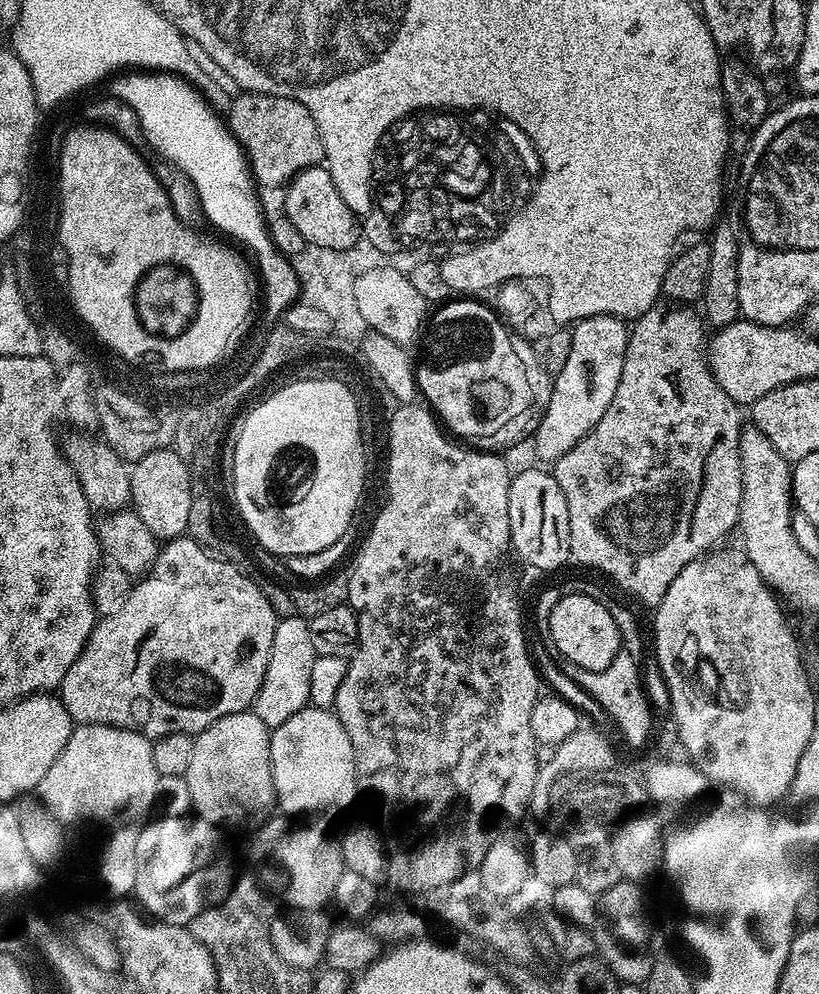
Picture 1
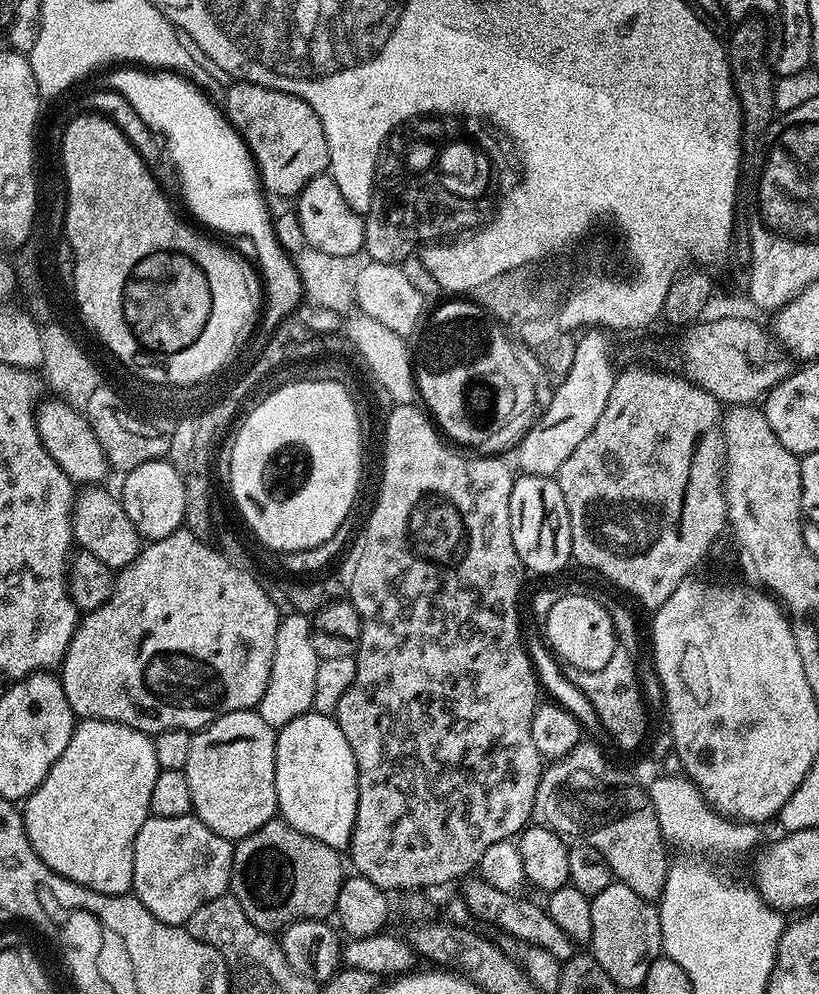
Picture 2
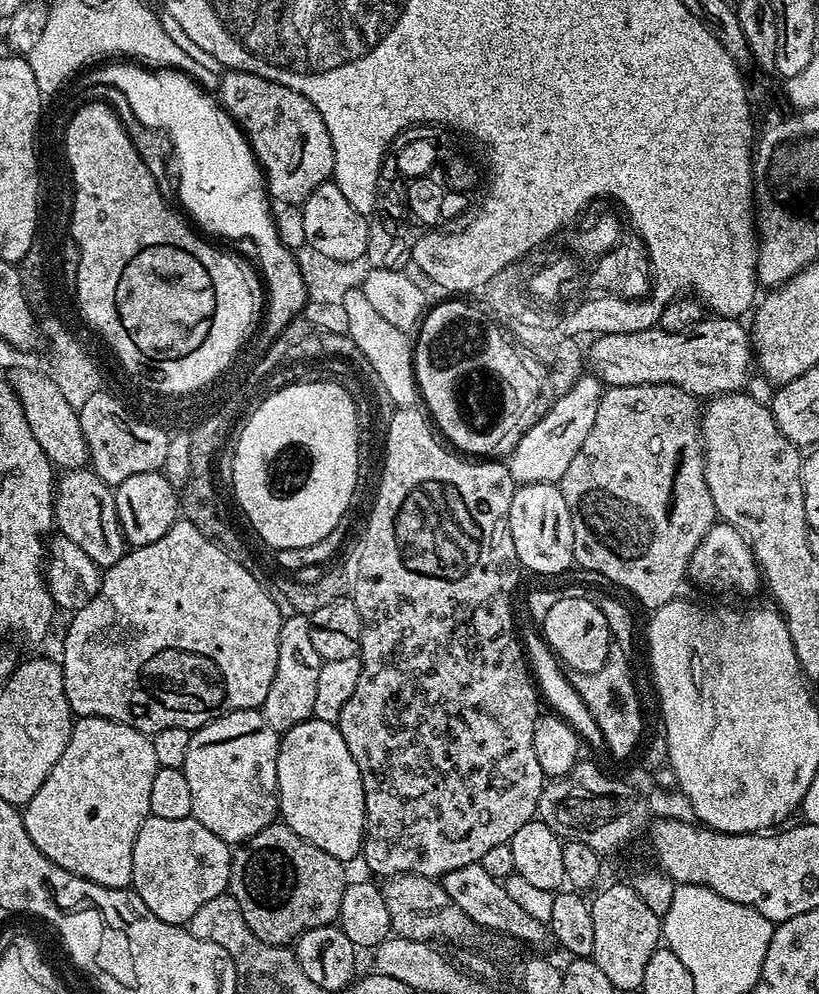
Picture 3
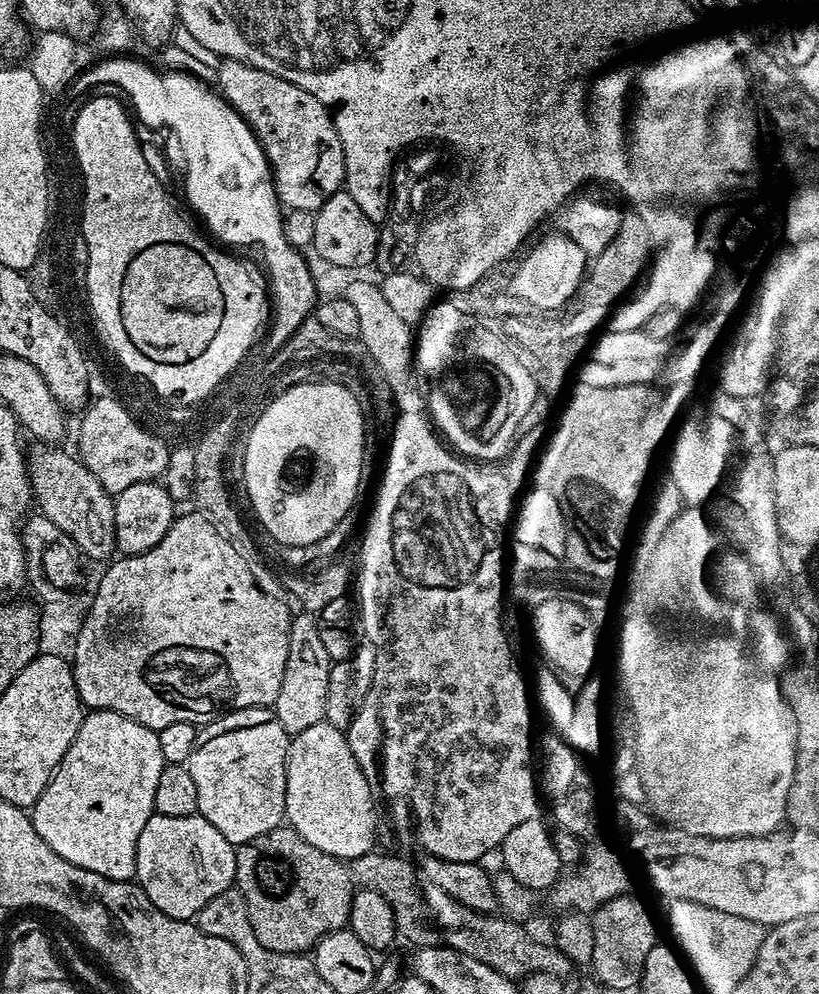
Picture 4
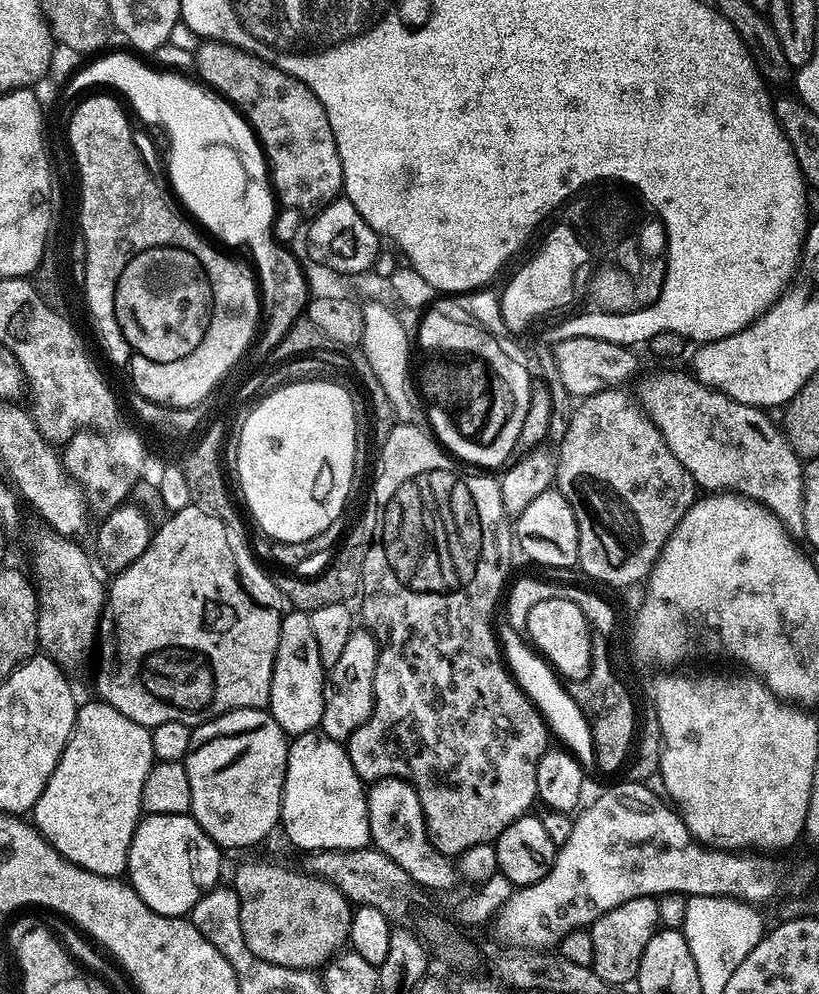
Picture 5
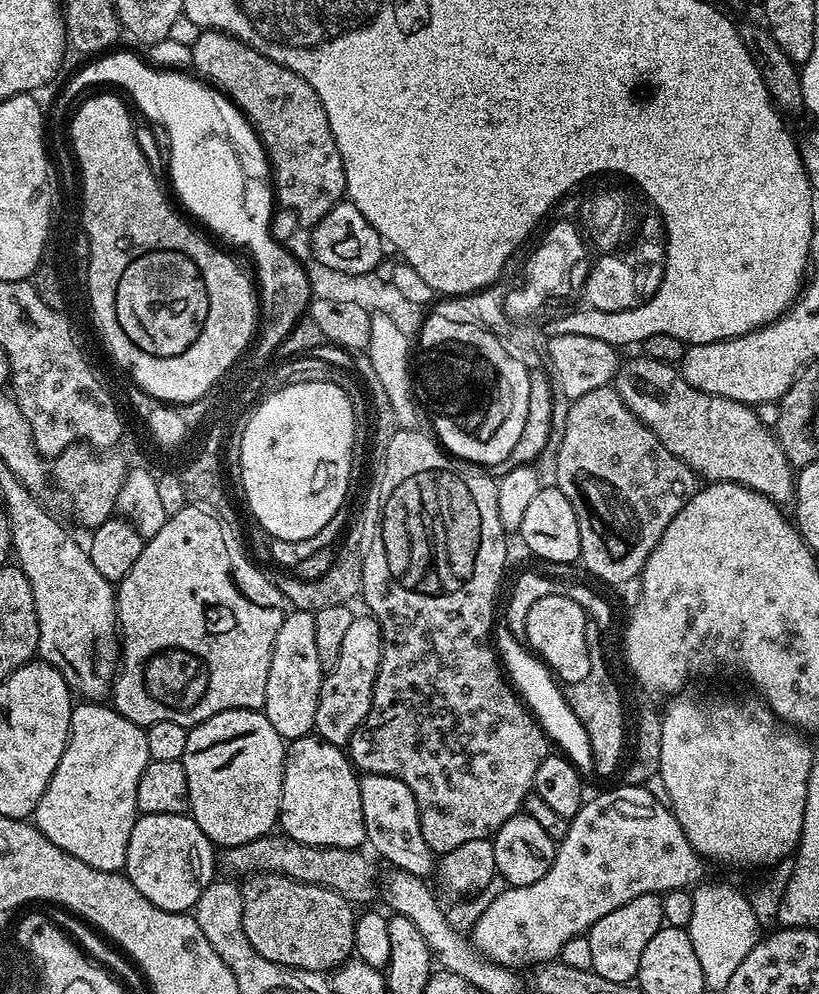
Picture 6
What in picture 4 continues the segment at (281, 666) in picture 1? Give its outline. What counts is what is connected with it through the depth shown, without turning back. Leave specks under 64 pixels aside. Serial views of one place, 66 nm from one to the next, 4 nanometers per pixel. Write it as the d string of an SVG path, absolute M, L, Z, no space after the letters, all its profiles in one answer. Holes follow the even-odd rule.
M304 614L297 615L288 629L286 660L274 701L276 721L290 734L306 730L306 726L314 726L324 720L328 677L325 665L320 665L320 660L322 661L322 656L314 643L314 628L309 617Z

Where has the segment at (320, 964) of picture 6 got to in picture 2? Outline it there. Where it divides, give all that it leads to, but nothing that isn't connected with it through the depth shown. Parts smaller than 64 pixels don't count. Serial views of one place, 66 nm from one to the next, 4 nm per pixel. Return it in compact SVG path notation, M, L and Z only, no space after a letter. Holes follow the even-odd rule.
M273 818L266 822L266 826L254 830L254 834L245 840L235 841L232 850L231 895L235 896L246 918L250 918L252 925L260 932L276 934L299 920L324 920L335 913L338 890L342 890L346 879L340 856L341 853L326 846L326 842L318 842L318 838L310 838L294 830L282 818Z

